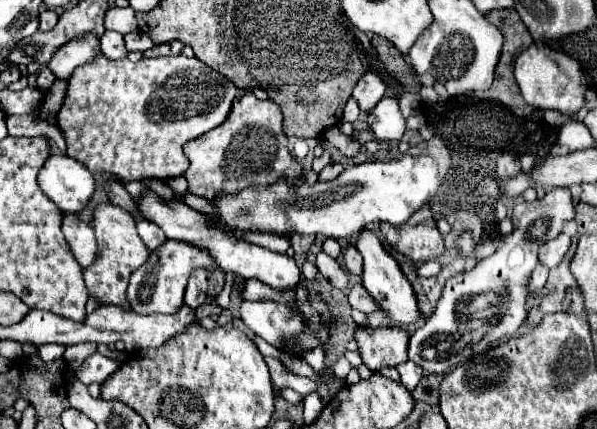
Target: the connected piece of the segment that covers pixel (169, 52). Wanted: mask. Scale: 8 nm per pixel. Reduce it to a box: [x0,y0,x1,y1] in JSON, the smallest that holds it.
[143,40,183,58]

